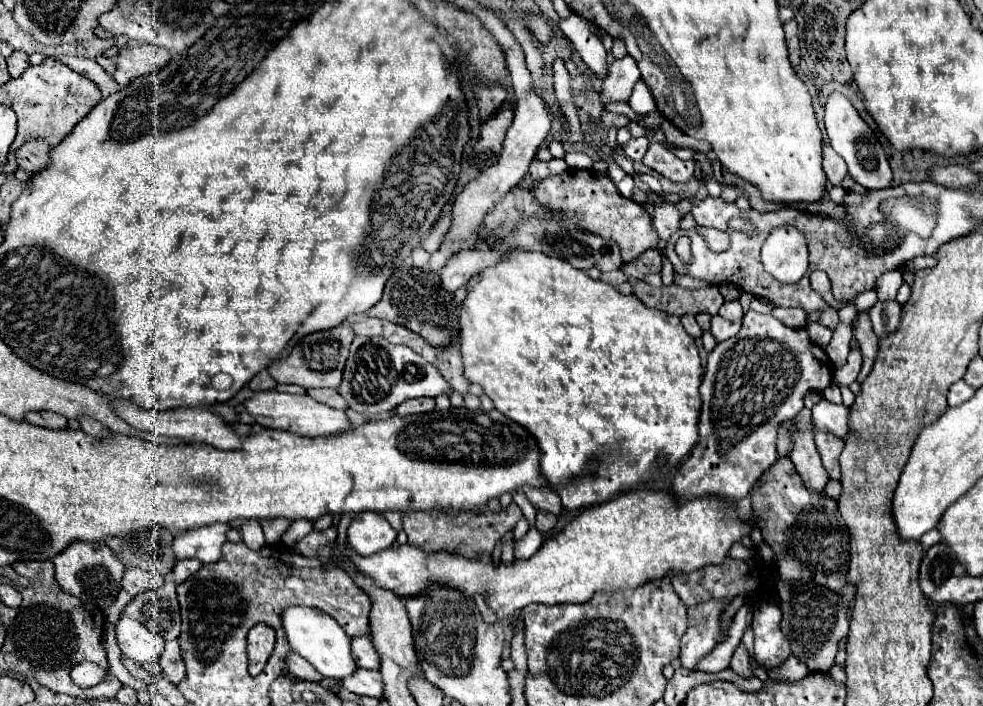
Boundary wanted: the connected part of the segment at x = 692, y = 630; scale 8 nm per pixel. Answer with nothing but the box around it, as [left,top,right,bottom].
[680,601,726,671]

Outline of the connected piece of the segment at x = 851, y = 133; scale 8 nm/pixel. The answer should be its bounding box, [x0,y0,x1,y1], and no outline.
[826,91,892,189]

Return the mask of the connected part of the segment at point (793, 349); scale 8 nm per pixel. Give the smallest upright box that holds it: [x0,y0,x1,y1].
[672,311,832,503]

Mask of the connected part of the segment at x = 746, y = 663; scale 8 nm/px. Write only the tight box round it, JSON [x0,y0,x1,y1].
[730,645,752,679]

